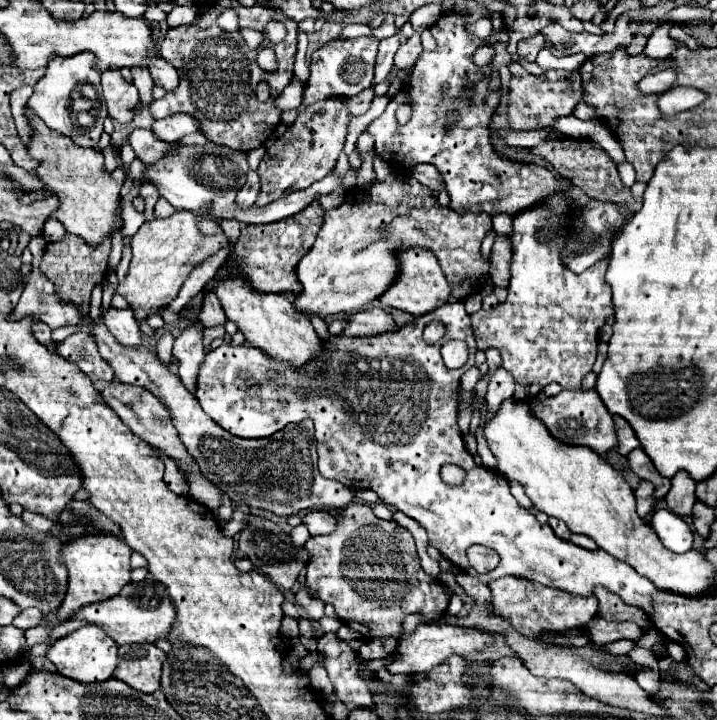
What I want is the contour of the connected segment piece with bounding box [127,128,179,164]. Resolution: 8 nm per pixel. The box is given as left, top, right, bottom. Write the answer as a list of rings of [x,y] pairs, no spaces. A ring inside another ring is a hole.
[[[133,130],[127,136],[129,146],[135,150],[137,158],[145,164],[149,162],[157,162],[159,158],[165,156],[165,150],[169,150],[171,146],[179,146],[179,144],[167,144],[167,142],[157,142],[157,138],[153,138],[153,134],[149,134],[149,130]]]

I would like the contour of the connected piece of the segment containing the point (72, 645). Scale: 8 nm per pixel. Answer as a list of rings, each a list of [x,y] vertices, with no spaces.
[[[91,624],[53,642],[47,650],[47,658],[55,664],[57,672],[65,678],[71,678],[83,684],[105,682],[105,678],[113,676],[113,670],[117,666],[117,644],[99,626]]]

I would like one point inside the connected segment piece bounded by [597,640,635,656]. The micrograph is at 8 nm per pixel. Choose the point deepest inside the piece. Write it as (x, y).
(620, 647)

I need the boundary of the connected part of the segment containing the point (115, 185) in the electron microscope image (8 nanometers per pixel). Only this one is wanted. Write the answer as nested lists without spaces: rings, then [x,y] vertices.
[[[27,114],[27,118],[33,128],[29,154],[41,160],[35,174],[61,198],[61,210],[53,216],[65,226],[67,232],[81,236],[89,246],[97,248],[107,236],[111,238],[123,228],[123,220],[119,218],[119,192],[125,174],[121,170],[109,174],[103,164],[103,154],[97,148],[75,146],[69,138],[45,130],[45,124],[41,124],[39,118],[33,118],[33,114]]]

